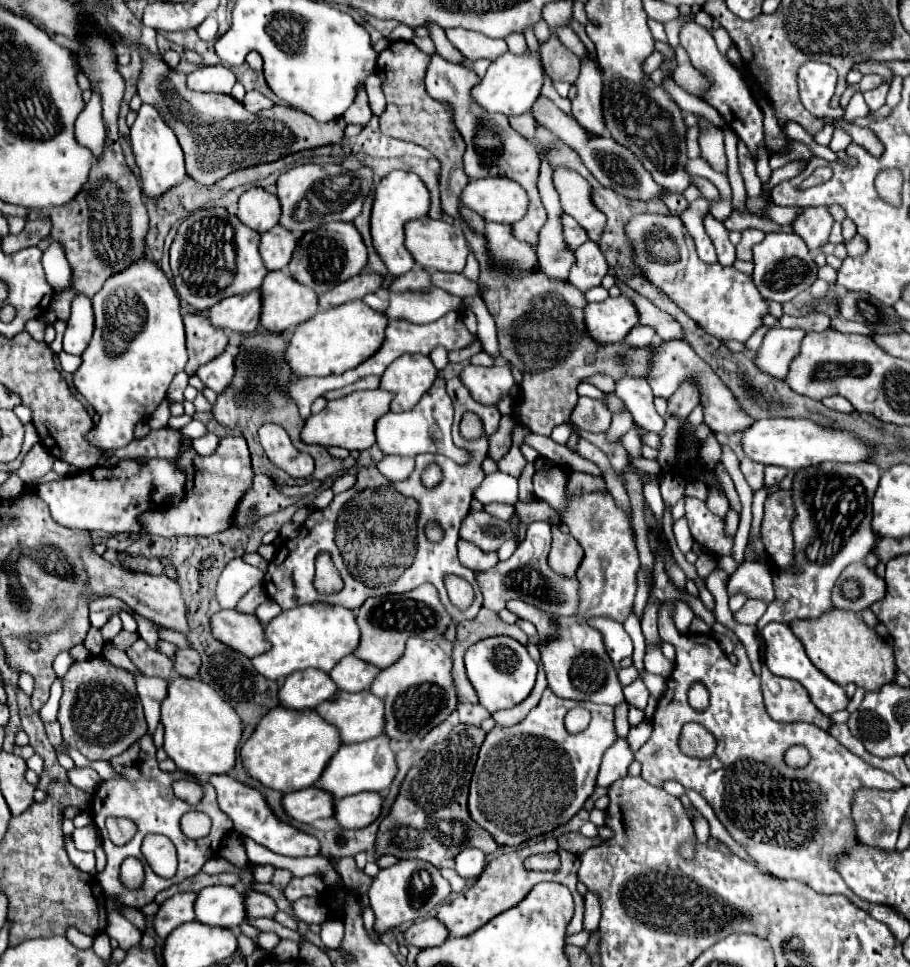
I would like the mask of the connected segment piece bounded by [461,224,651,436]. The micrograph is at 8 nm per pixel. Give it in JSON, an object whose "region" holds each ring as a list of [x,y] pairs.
{"region":[[[461,224],[461,228],[471,252],[481,264],[479,290],[495,318],[501,356],[523,374],[521,398],[515,400],[513,414],[519,424],[527,426],[533,434],[549,436],[555,426],[569,422],[577,404],[577,384],[583,378],[609,374],[619,382],[623,376],[649,376],[649,346],[631,348],[625,342],[601,344],[589,336],[583,318],[587,300],[571,282],[549,278],[541,270],[527,270],[513,276],[511,268],[497,268],[493,264],[483,234],[473,232],[467,224]]]}

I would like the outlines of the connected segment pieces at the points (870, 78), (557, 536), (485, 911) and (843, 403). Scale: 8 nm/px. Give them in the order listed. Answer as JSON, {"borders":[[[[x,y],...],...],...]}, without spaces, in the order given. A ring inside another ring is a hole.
{"borders":[[[[867,74],[867,76],[861,78],[859,84],[847,86],[847,90],[843,92],[843,96],[841,96],[840,99],[841,108],[845,108],[845,106],[849,104],[849,96],[851,96],[851,94],[855,94],[855,92],[867,92],[867,90],[871,90],[871,88],[877,88],[881,82],[883,82],[883,80],[881,80],[877,74]]],[[[559,526],[553,528],[553,548],[549,554],[549,566],[563,576],[573,576],[583,560],[583,552],[579,542],[571,534],[563,534]]],[[[547,836],[535,844],[523,846],[515,852],[503,852],[499,856],[495,856],[493,860],[489,860],[489,864],[485,866],[485,870],[481,872],[481,876],[477,878],[477,882],[469,888],[463,890],[457,898],[453,898],[451,902],[443,904],[437,910],[437,918],[451,930],[453,936],[467,936],[471,932],[475,932],[477,928],[481,928],[483,924],[487,924],[491,918],[495,918],[497,914],[513,908],[517,902],[521,902],[525,898],[525,894],[529,894],[529,890],[537,884],[537,882],[557,882],[563,884],[571,890],[573,900],[575,900],[575,916],[569,922],[567,934],[577,934],[583,930],[583,914],[585,914],[585,900],[583,896],[577,892],[575,884],[577,884],[577,870],[579,870],[579,858],[567,850],[561,850],[557,844],[555,836]],[[545,852],[559,852],[561,854],[561,868],[557,872],[529,872],[523,862],[527,856],[531,854],[545,854]]],[[[841,396],[823,398],[821,402],[823,402],[827,408],[831,408],[831,410],[837,410],[837,412],[845,412],[845,414],[853,412],[853,406],[851,406],[851,402],[849,402],[849,400],[845,400],[845,398],[841,398]]]]}

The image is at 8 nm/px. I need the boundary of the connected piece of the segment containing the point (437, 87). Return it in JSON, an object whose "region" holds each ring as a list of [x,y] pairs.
{"region":[[[439,54],[431,56],[431,62],[427,66],[427,76],[425,76],[425,86],[427,94],[443,104],[447,104],[453,112],[453,122],[457,130],[461,132],[467,152],[465,152],[465,174],[469,178],[481,178],[481,176],[509,176],[511,180],[519,180],[519,184],[527,190],[529,194],[529,210],[527,214],[513,224],[513,234],[517,240],[529,242],[533,248],[537,248],[537,232],[545,224],[545,208],[541,204],[539,192],[537,192],[537,176],[539,176],[539,156],[535,146],[525,140],[519,132],[515,132],[509,126],[509,120],[503,114],[491,114],[483,110],[473,98],[471,98],[471,88],[479,82],[479,76],[463,66],[463,64],[453,64],[441,58]]]}

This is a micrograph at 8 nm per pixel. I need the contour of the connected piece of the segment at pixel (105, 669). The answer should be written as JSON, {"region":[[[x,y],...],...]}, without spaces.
{"region":[[[93,656],[71,664],[63,678],[63,696],[59,706],[63,740],[89,760],[109,760],[125,752],[147,732],[147,722],[133,676],[101,658],[103,656]]]}

